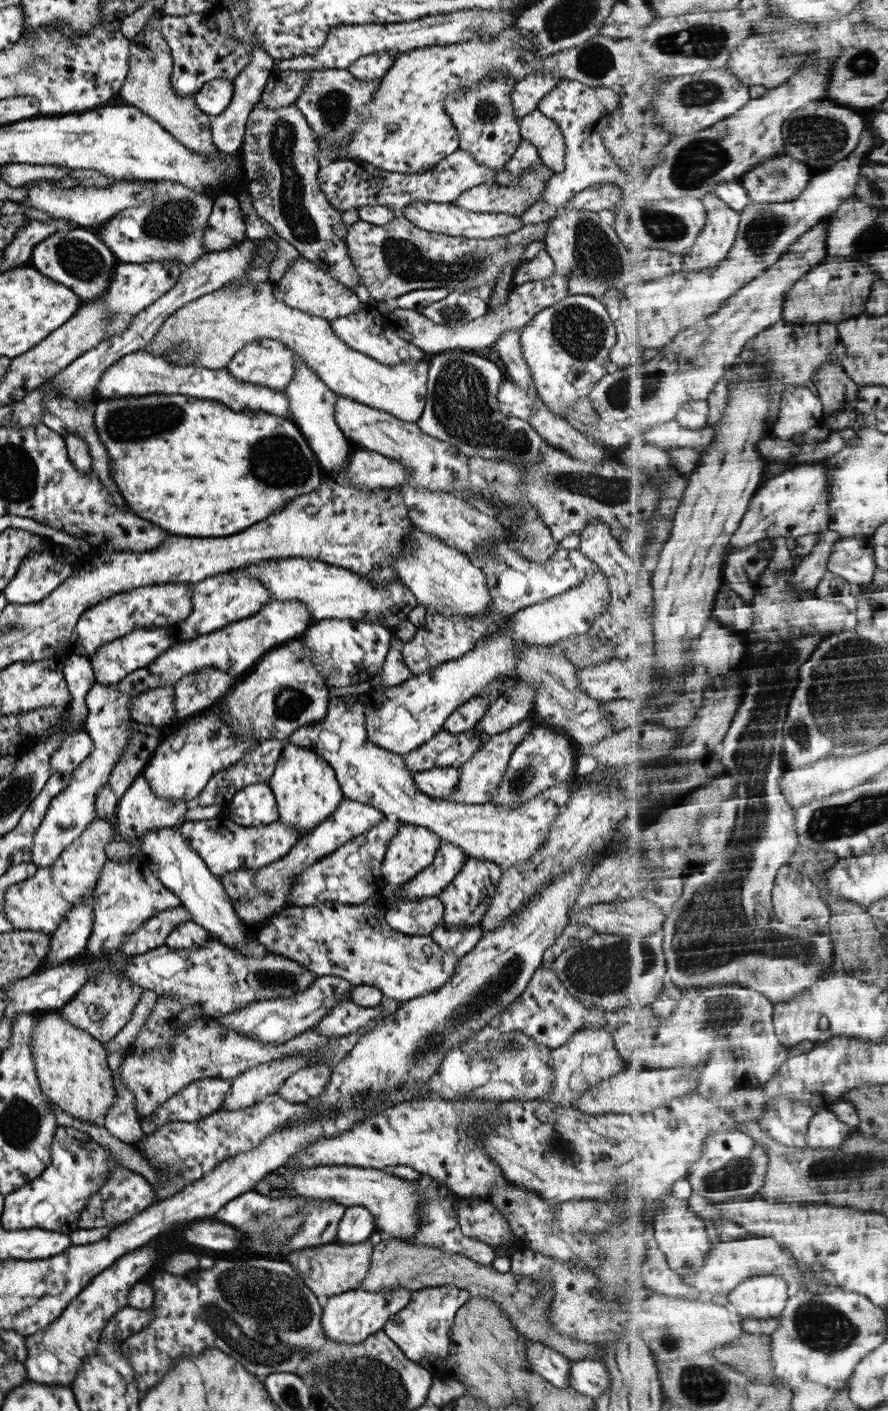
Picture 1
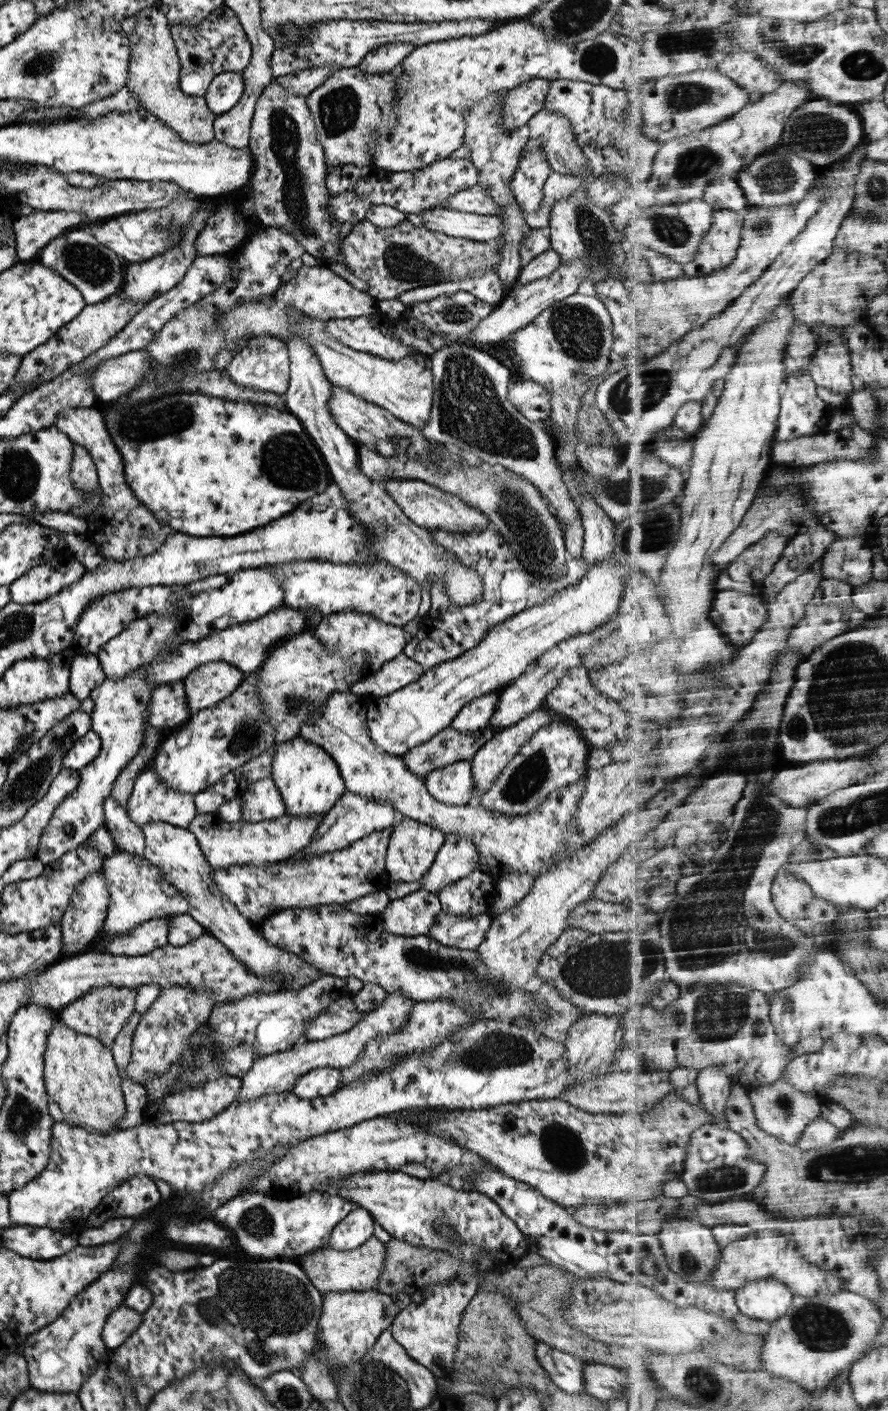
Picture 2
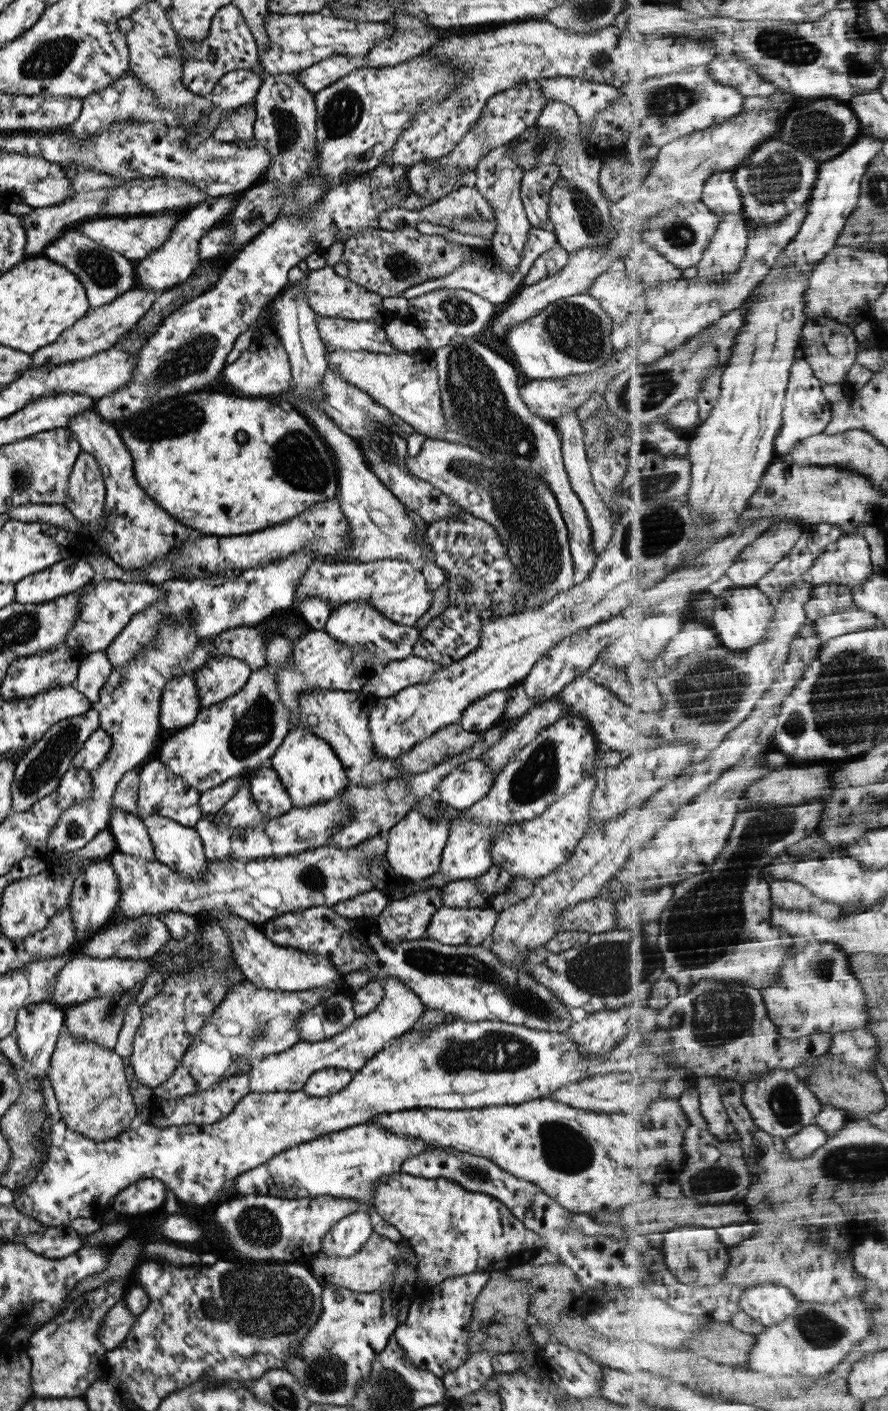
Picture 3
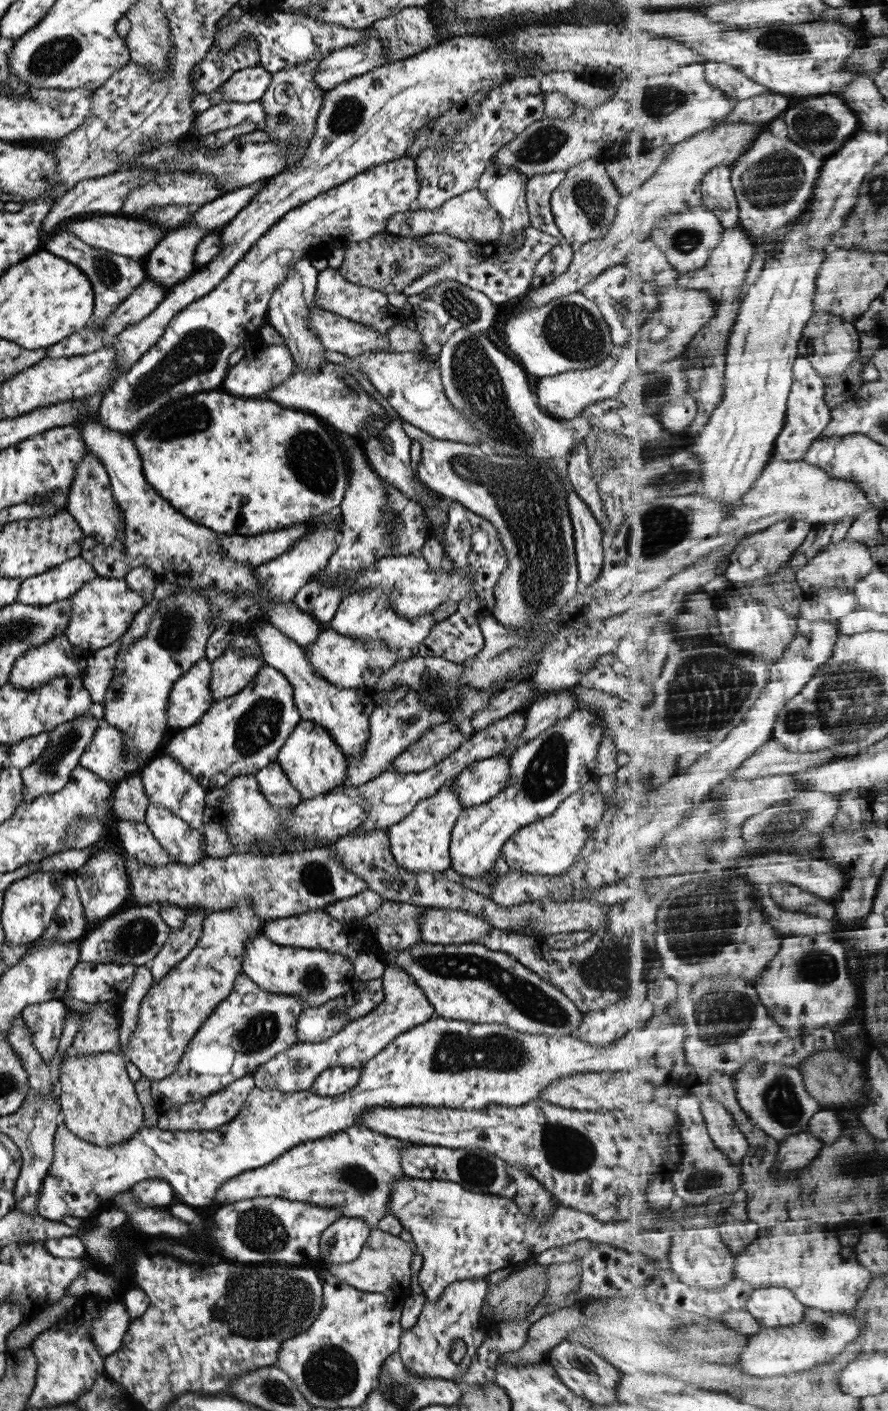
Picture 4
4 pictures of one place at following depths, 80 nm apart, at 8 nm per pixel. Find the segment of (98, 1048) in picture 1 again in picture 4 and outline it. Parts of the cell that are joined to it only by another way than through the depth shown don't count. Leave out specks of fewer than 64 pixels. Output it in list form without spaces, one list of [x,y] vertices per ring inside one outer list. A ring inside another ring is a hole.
[[[71,1046],[62,1056],[58,1074],[60,1121],[75,1137],[85,1142],[107,1148],[133,1138],[143,1128],[143,1111],[133,1091],[133,1081],[125,1072],[125,1059],[118,1052],[89,1053],[80,1055]]]

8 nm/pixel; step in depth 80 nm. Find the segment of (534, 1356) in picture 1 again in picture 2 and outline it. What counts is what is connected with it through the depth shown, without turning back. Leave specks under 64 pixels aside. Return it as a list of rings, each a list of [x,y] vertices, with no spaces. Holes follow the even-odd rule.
[[[537,1342],[535,1346],[535,1359],[539,1367],[545,1371],[549,1380],[567,1394],[583,1394],[583,1368],[585,1362],[582,1358],[575,1358],[567,1353]]]

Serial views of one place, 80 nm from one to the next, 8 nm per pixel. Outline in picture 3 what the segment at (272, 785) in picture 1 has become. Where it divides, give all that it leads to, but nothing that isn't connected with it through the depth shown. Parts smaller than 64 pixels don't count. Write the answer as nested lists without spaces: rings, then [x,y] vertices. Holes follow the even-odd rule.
[[[298,725],[288,732],[268,761],[287,791],[293,808],[333,800],[349,784],[343,767],[331,747],[303,726]]]

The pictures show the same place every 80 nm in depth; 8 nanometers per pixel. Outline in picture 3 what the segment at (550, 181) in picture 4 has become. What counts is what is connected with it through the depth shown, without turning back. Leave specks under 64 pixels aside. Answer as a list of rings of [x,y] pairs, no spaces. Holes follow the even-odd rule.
[[[535,163],[530,169],[523,169],[522,172],[523,176],[521,176],[519,184],[519,198],[521,199],[527,220],[532,227],[551,231],[552,227],[549,224],[546,212],[548,207],[548,194],[552,185],[555,184],[555,180],[560,177],[558,168],[553,163],[548,165]]]

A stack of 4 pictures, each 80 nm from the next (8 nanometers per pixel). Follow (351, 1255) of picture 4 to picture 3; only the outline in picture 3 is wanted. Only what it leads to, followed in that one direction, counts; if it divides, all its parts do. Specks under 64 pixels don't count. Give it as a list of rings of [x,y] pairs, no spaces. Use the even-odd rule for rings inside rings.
[[[357,1210],[338,1220],[321,1241],[320,1252],[348,1257],[360,1250],[373,1232],[367,1213]]]

